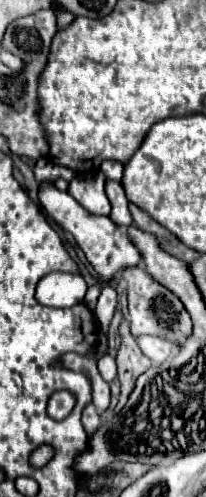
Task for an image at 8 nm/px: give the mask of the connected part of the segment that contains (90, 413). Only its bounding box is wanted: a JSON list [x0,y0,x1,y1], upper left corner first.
[82,404,100,436]

